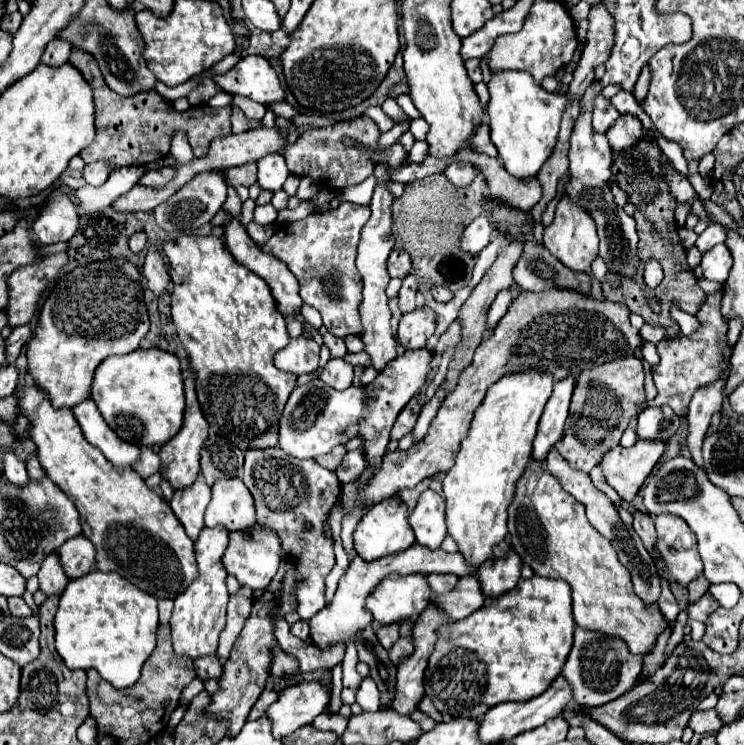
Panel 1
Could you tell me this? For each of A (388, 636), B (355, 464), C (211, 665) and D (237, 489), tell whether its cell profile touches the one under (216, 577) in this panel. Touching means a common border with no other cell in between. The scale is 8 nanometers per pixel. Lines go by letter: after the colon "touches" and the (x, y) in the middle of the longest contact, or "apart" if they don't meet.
A: apart
B: apart
C: touches (204, 656)
D: touches (217, 525)

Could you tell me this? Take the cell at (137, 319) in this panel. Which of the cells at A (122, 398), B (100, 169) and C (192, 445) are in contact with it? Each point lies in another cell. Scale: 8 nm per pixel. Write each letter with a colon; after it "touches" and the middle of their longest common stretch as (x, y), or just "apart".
A: touches (103, 361)
B: apart
C: apart

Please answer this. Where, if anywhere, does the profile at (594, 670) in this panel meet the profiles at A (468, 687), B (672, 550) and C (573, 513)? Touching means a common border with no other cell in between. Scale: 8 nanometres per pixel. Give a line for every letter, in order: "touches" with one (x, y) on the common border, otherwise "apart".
A: touches (570, 649)
B: apart
C: touches (611, 636)

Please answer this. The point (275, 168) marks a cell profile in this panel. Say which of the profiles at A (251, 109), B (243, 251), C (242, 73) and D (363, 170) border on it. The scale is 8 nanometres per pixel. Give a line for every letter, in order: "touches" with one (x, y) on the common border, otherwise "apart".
A: apart
B: apart
C: apart
D: touches (286, 163)

